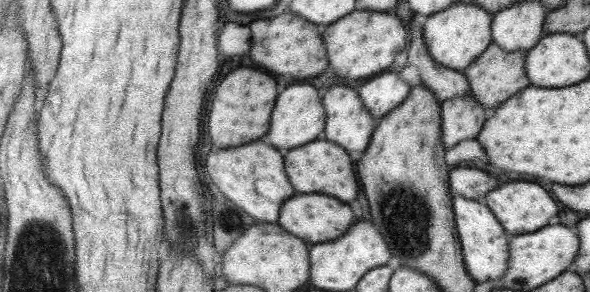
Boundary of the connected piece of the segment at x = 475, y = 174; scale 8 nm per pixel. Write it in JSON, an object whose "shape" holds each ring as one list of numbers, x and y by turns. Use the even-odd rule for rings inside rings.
{"shape":[[478,168,449,169,449,191,452,195,464,196,466,199,478,200,484,204,486,192,498,186,496,178,488,176]]}

